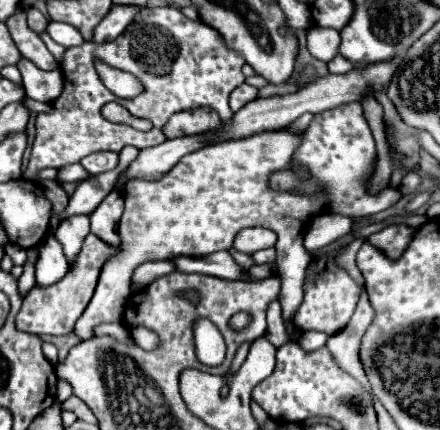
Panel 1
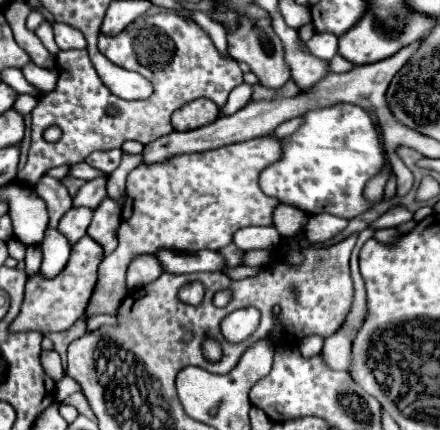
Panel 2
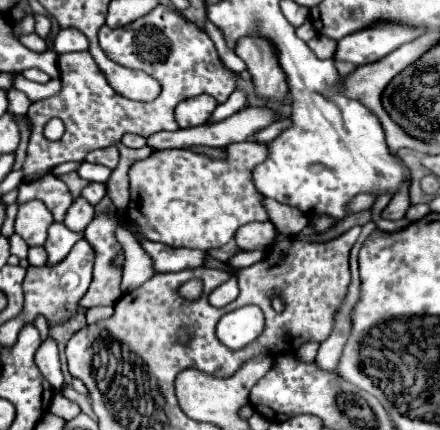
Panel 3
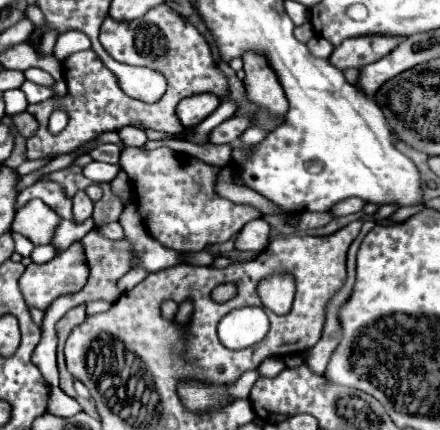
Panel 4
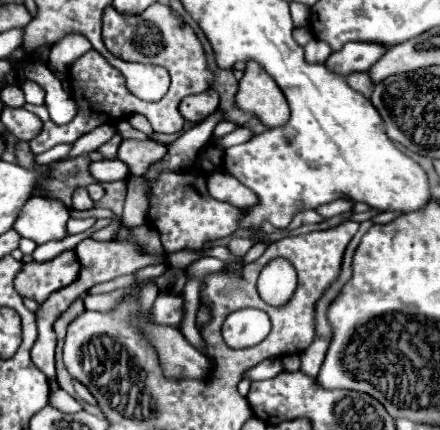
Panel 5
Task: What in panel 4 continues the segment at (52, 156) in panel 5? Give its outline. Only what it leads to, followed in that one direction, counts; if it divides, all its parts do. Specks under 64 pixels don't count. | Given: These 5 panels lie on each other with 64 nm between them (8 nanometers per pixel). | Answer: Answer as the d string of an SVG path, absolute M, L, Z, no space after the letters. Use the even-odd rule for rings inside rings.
M42 158L38 160L26 160L21 166L19 166L15 171L16 174L19 176L24 176L26 174L29 174L30 172L40 169L43 166L45 166L48 162L50 162L53 158Z

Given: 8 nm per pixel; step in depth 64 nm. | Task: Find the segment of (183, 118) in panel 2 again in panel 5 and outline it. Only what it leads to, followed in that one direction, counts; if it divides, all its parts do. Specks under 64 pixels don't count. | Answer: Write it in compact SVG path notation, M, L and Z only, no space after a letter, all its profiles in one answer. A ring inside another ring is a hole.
M206 90L202 94L194 94L194 96L186 96L180 102L180 114L184 120L190 122L202 122L204 118L208 118L216 108L218 108L218 92L216 90Z

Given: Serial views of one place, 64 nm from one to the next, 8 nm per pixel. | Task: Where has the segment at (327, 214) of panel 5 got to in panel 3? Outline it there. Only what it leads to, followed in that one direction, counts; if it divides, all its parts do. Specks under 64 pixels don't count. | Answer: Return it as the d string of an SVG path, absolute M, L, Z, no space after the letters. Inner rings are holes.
M358 194L358 196L350 202L348 210L350 210L350 212L370 210L370 208L372 208L372 204L374 204L374 200L376 200L376 196L374 196L374 194Z

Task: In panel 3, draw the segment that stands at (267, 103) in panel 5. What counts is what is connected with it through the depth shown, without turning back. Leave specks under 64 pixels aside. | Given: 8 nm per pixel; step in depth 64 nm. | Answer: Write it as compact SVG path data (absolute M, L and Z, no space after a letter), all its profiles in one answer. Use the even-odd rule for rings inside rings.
M244 36L238 40L234 54L246 62L260 96L284 100L284 96L288 94L288 82L284 70L280 68L280 62L276 60L276 48L272 48L268 40Z

